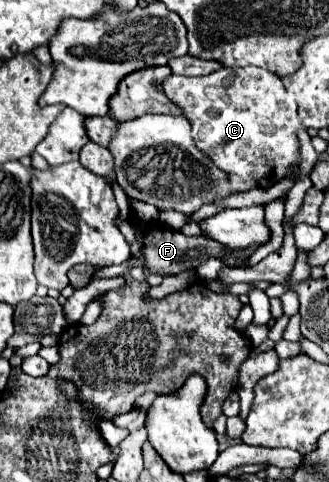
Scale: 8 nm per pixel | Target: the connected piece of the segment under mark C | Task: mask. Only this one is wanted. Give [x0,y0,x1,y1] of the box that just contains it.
[163,66,308,192]

